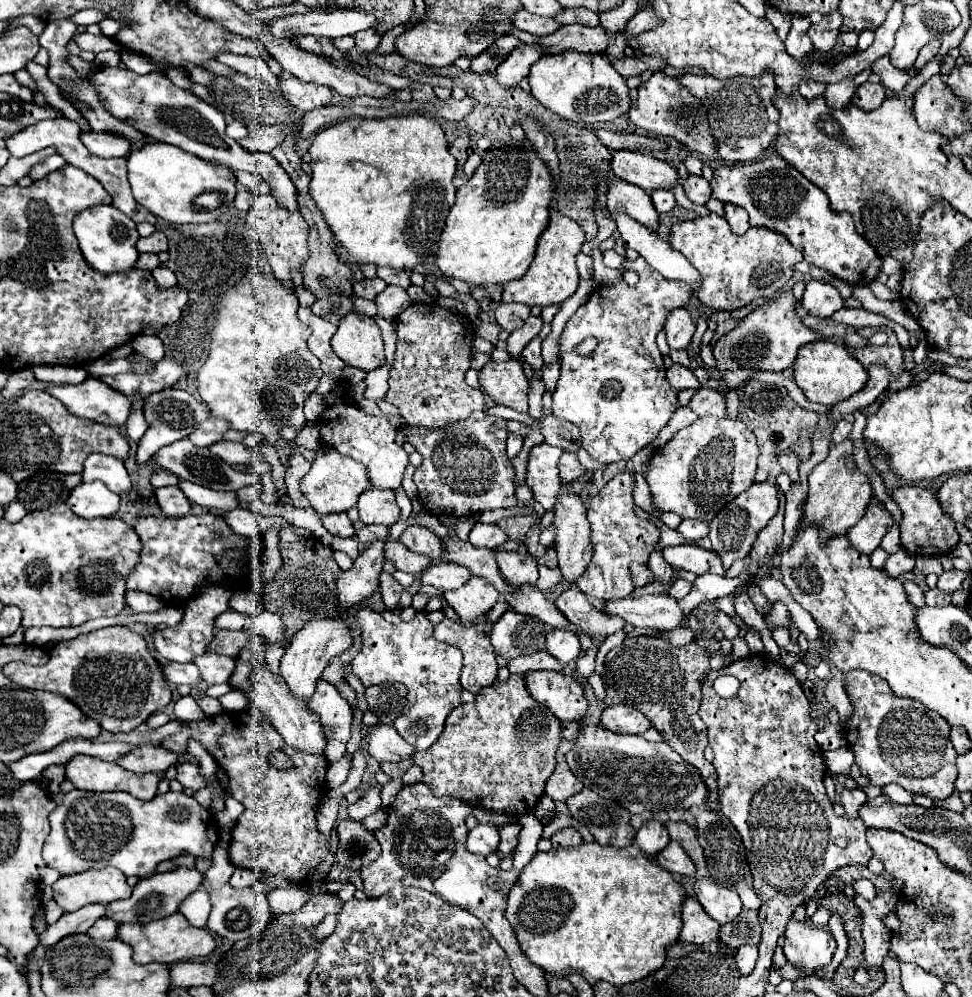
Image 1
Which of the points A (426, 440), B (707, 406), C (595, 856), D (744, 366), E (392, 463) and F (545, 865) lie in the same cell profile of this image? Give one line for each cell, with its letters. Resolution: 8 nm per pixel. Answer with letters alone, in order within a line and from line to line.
A
B
C F
D
E

